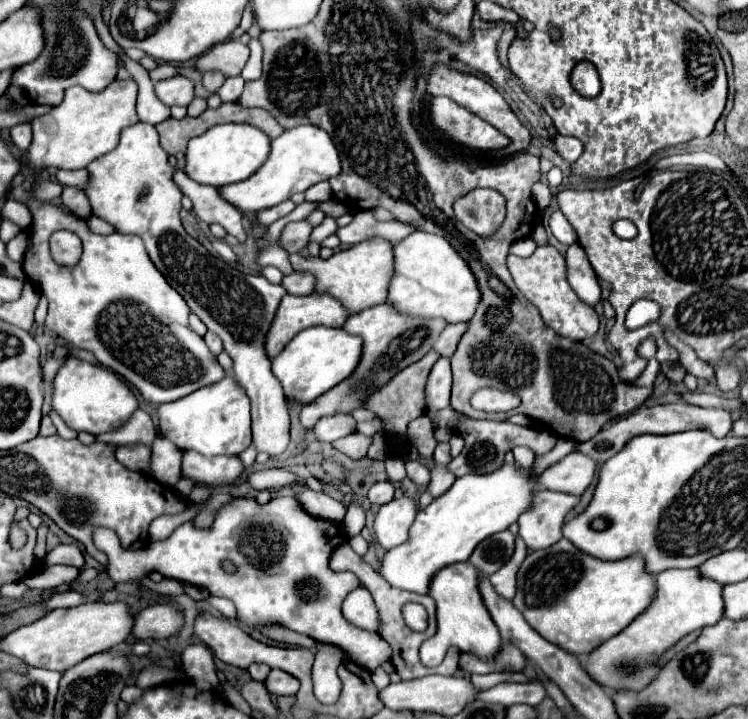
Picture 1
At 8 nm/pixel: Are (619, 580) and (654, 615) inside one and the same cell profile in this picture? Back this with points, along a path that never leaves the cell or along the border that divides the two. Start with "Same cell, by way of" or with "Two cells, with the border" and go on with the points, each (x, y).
Two cells, with the border (604, 642), (620, 633), (620, 631), (623, 631), (636, 617), (639, 617), (645, 611), (645, 608), (648, 608), (655, 593), (655, 576)

